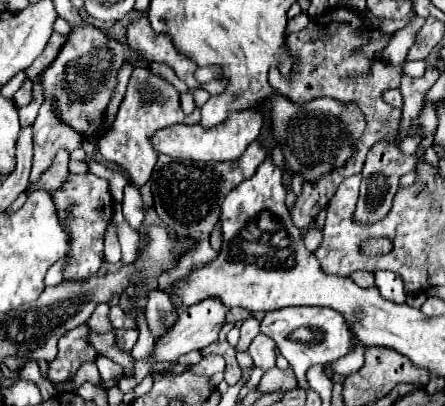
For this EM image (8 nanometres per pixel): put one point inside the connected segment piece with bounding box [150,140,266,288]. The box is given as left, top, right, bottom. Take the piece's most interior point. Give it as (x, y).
(187, 195)

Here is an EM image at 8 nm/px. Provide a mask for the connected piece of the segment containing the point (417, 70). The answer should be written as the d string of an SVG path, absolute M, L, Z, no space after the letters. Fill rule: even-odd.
M408 62L406 64L406 68L404 68L404 76L408 76L408 78L420 78L420 76L424 76L424 68L426 68L426 64L424 62Z

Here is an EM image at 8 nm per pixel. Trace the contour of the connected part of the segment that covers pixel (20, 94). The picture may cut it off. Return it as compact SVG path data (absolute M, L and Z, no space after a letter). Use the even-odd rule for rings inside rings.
M24 80L24 84L18 88L18 92L14 94L12 100L16 102L18 108L30 104L30 100L32 100L32 82L30 82L30 80Z

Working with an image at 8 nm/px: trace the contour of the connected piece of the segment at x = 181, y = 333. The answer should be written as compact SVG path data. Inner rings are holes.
M200 300L196 304L192 304L192 308L184 308L184 312L180 312L178 322L174 324L172 330L168 330L168 334L160 340L156 340L156 350L154 350L154 358L160 360L178 360L178 356L188 354L192 350L202 350L208 344L214 344L220 336L220 330L224 326L228 308L224 308L224 304L220 304L220 300Z

